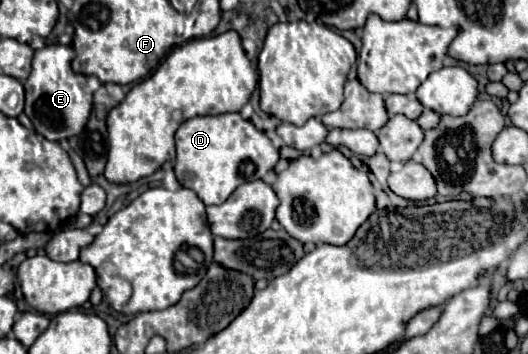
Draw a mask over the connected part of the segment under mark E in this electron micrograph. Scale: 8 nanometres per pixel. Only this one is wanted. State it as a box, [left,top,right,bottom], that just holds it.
[25,44,91,140]

